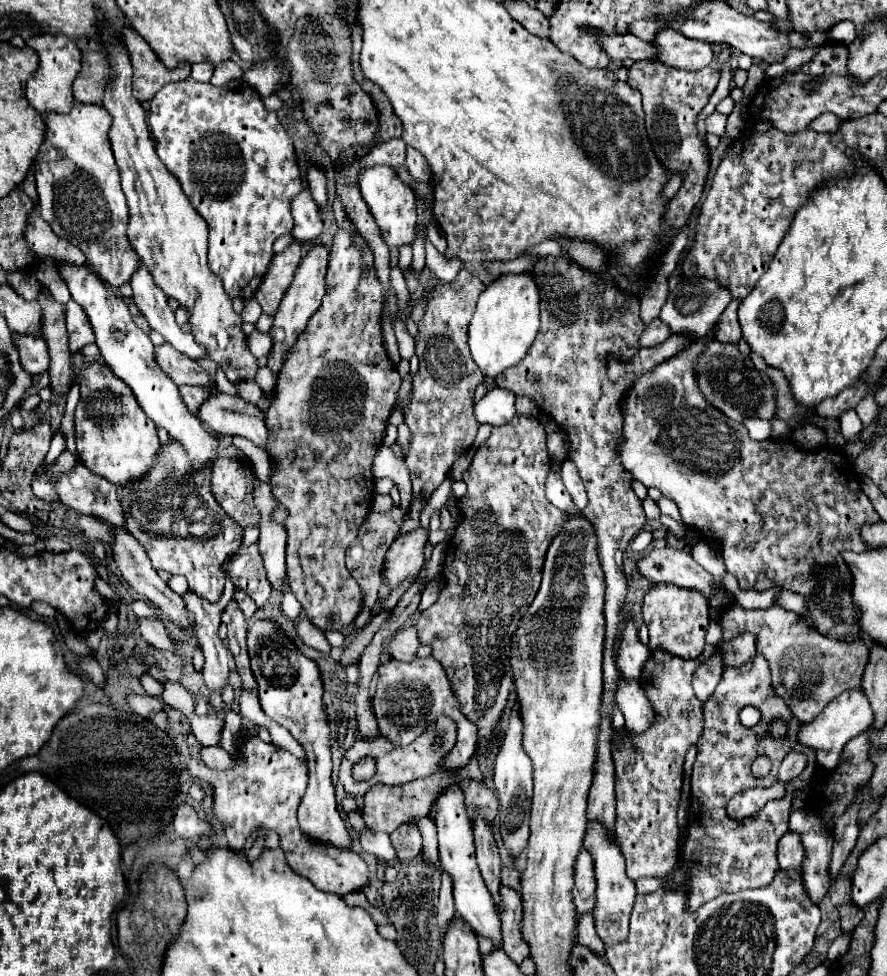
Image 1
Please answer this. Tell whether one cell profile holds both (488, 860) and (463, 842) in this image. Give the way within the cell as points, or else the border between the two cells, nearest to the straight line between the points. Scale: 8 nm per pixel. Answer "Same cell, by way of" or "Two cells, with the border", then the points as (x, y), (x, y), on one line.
Two cells, with the border (473, 827), (476, 859), (481, 876), (493, 897), (496, 909), (499, 910)

